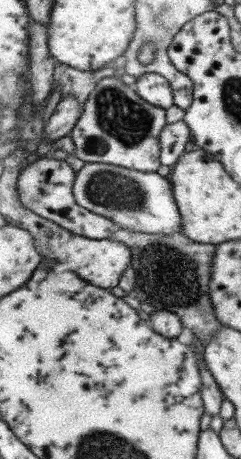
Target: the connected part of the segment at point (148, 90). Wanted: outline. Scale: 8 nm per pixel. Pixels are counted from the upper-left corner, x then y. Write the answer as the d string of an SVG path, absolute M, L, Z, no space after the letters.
M158 72L141 75L136 79L134 88L143 99L155 107L170 109L172 105L175 105L174 92L169 79Z

